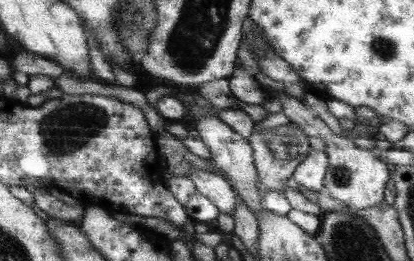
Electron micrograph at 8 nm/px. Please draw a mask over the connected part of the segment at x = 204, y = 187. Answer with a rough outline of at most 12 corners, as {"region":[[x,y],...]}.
{"region":[[187,174],[196,192],[222,214],[233,214],[236,194],[223,177]]}

